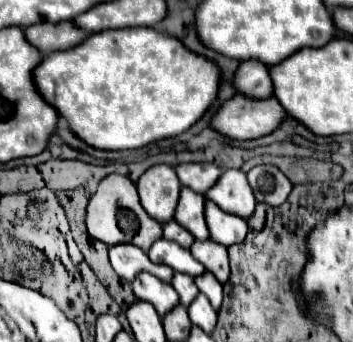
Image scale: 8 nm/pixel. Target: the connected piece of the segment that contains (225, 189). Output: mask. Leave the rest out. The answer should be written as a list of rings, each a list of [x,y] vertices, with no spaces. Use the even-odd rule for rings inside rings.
[[[227,169],[217,183],[207,191],[207,199],[213,199],[223,211],[247,219],[255,211],[255,197],[247,177],[239,169]]]

